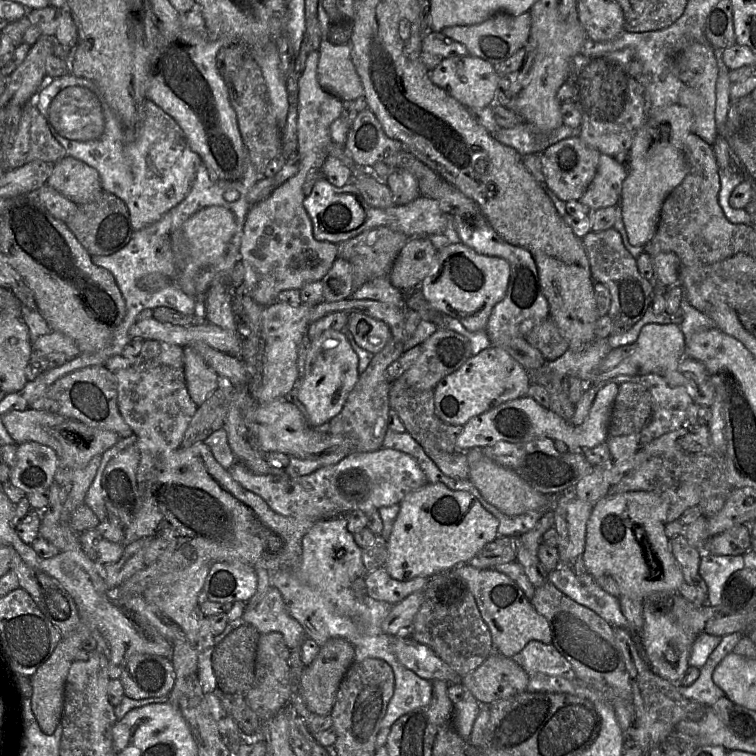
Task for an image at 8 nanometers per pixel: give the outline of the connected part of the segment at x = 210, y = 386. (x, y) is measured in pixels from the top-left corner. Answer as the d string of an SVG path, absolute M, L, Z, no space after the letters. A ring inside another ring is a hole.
M183 347L183 356L187 390L192 401L199 406L220 386L221 380L191 347Z

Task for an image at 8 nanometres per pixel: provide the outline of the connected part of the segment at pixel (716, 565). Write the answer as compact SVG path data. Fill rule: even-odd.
M703 553L699 574L707 585L706 603L716 607L722 603L722 593L726 582L736 571L744 568L743 555L716 556Z

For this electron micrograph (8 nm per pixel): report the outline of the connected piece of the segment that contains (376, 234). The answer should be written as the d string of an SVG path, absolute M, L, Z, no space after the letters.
M378 226L337 244L337 258L348 261L352 269L352 292L373 279L388 276L407 239L408 237L399 231L386 226Z

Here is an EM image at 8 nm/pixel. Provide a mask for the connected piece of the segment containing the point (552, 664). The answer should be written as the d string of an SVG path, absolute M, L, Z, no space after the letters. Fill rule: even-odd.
M530 641L517 655L516 660L530 676L538 673L571 676L571 664L552 643Z

